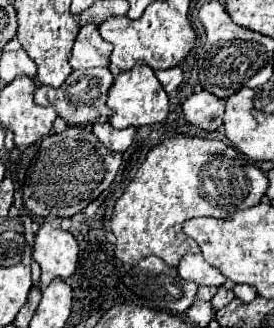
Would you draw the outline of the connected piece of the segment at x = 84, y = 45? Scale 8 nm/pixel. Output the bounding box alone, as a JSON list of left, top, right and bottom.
[69,25,113,69]

